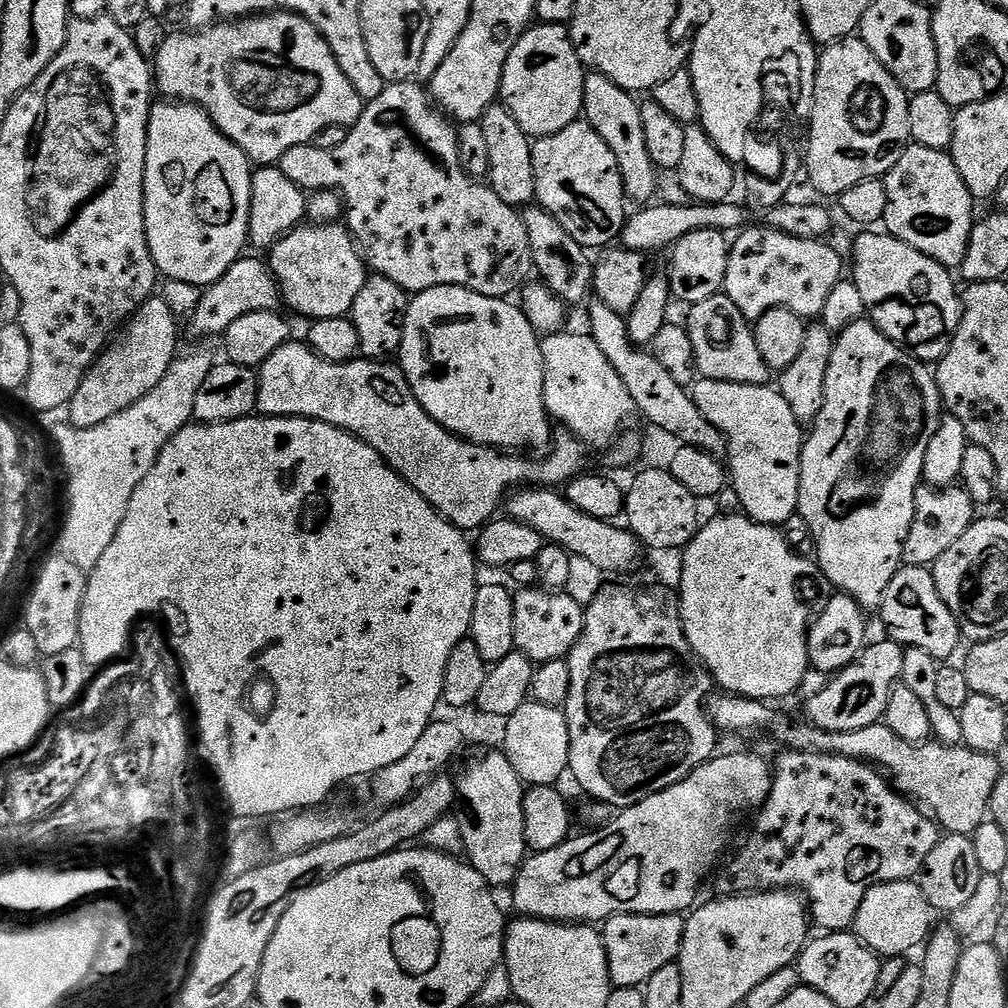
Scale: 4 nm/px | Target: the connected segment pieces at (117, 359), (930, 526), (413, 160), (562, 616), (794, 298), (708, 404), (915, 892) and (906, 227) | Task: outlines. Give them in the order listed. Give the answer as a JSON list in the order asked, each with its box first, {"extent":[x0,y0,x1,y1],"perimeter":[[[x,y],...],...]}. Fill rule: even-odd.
[{"extent":[66,298,178,427],"perimeter":[[[149,298],[145,304],[140,305],[123,331],[109,343],[101,352],[100,359],[89,368],[82,386],[78,386],[74,398],[68,403],[66,415],[72,419],[69,420],[71,427],[98,426],[98,422],[114,418],[114,414],[126,410],[131,404],[138,402],[138,398],[150,394],[150,390],[154,390],[154,386],[162,382],[166,370],[170,370],[172,361],[178,355],[176,324],[178,318],[170,310],[170,306],[166,306],[164,299]]]},{"extent":[903,486,977,568],"perimeter":[[[953,486],[943,490],[920,487],[916,491],[914,522],[904,543],[903,563],[914,568],[927,568],[935,564],[942,554],[946,554],[946,550],[950,550],[950,546],[954,546],[954,542],[958,542],[958,538],[962,538],[962,534],[966,534],[977,512],[977,505],[972,503],[963,487]]]},{"extent":[278,82,534,297],"perimeter":[[[416,82],[387,85],[381,99],[365,103],[364,113],[358,118],[356,124],[347,129],[347,136],[341,145],[334,146],[334,150],[318,150],[315,143],[294,146],[286,150],[286,154],[282,154],[278,167],[282,170],[282,174],[286,174],[286,178],[290,178],[290,182],[303,188],[305,193],[339,192],[344,199],[346,227],[352,233],[352,239],[355,240],[356,247],[360,249],[365,265],[375,275],[385,276],[390,282],[402,286],[404,292],[415,294],[438,286],[462,286],[466,290],[483,296],[511,297],[511,292],[519,293],[523,289],[526,281],[534,272],[530,238],[526,238],[524,217],[517,209],[502,202],[502,198],[498,198],[498,194],[494,194],[494,190],[487,183],[479,184],[478,181],[468,177],[468,172],[464,169],[463,162],[460,161],[460,140],[456,137],[455,130],[452,129],[453,121],[436,107],[431,95],[425,89],[423,92],[419,86],[421,87]]]},{"extent":[512,586,585,666],"perimeter":[[[540,586],[519,589],[512,598],[514,602],[515,651],[526,654],[526,658],[530,658],[533,664],[537,666],[546,662],[565,659],[578,642],[578,638],[584,629],[585,605],[583,603],[579,604],[576,600],[579,599],[575,595],[565,594],[560,590],[545,590]]]},{"extent":[722,226,845,322],"perimeter":[[[753,226],[745,227],[743,231],[741,231],[739,235],[731,241],[728,250],[728,261],[726,262],[726,278],[724,279],[724,286],[722,289],[723,295],[728,296],[730,298],[730,302],[734,302],[734,306],[738,306],[738,310],[742,310],[742,314],[749,322],[760,320],[764,314],[770,310],[774,310],[775,308],[789,308],[794,314],[798,314],[805,318],[819,317],[822,306],[826,306],[826,298],[830,298],[830,290],[834,290],[834,286],[842,278],[843,272],[840,271],[842,271],[843,268],[845,271],[845,261],[840,260],[839,254],[835,253],[823,239],[813,238],[807,240],[806,238],[798,238],[797,236],[786,234],[785,232],[779,232],[778,230],[774,230],[767,226],[761,226],[761,228],[752,227]]]},{"extent":[690,379,802,526],"perimeter":[[[697,379],[696,385],[691,385],[690,391],[692,400],[698,406],[698,410],[706,418],[706,422],[710,422],[714,426],[718,426],[718,430],[726,438],[728,443],[728,455],[726,457],[726,468],[730,473],[730,488],[736,491],[736,496],[740,499],[743,515],[748,519],[758,522],[759,524],[770,524],[773,526],[784,526],[791,516],[797,515],[800,507],[800,449],[802,447],[802,425],[799,420],[794,418],[794,410],[790,410],[790,402],[786,402],[786,398],[782,398],[782,394],[775,387],[768,384],[731,384],[730,382],[722,382],[721,380]]]},{"extent":[854,880,934,958],"perimeter":[[[912,880],[886,882],[866,890],[866,898],[862,898],[862,906],[858,906],[854,935],[881,958],[907,957],[908,952],[919,949],[927,941],[934,928],[932,916],[934,909],[926,902],[919,883]]]},{"extent":[882,143,978,269],"perimeter":[[[909,143],[902,158],[898,158],[898,162],[882,179],[886,186],[886,214],[882,224],[887,235],[906,242],[906,246],[914,246],[914,250],[934,258],[934,262],[938,262],[943,268],[959,269],[966,258],[966,246],[972,237],[972,226],[978,219],[978,213],[977,205],[970,190],[966,190],[966,182],[962,182],[962,174],[958,174],[958,166],[954,166],[951,155],[948,152],[930,150],[921,144]]]}]

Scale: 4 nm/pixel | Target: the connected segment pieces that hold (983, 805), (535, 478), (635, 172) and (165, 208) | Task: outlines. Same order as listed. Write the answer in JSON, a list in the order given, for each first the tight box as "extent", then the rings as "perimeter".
[{"extent":[706,694,1002,836],"perimeter":[[[716,694],[711,697],[710,703],[707,705],[706,711],[708,713],[708,720],[717,730],[717,733],[724,734],[724,732],[764,732],[767,728],[772,728],[772,736],[777,740],[778,743],[784,744],[785,749],[788,750],[823,750],[826,752],[835,752],[841,756],[851,756],[854,760],[865,761],[877,769],[883,770],[892,787],[896,789],[900,795],[905,796],[907,800],[911,800],[913,804],[924,809],[925,812],[931,814],[936,823],[940,825],[941,829],[945,833],[954,835],[954,836],[971,836],[973,832],[978,830],[978,826],[982,823],[985,823],[986,817],[989,815],[990,809],[992,807],[992,795],[996,789],[996,783],[1000,781],[1002,775],[1002,769],[1000,769],[1000,764],[995,755],[989,754],[987,752],[975,752],[973,748],[966,748],[963,746],[957,746],[954,744],[942,744],[939,742],[925,742],[923,744],[911,744],[906,742],[902,738],[898,738],[898,734],[894,734],[894,730],[890,730],[887,724],[881,722],[875,724],[874,726],[862,726],[862,730],[846,730],[845,732],[827,732],[821,728],[815,728],[813,724],[807,722],[799,722],[800,724],[788,724],[788,720],[784,716],[776,716],[775,707],[769,706],[763,700],[747,700],[744,696],[734,696],[731,694]]]},{"extent":[257,343,586,534],"perimeter":[[[307,343],[284,344],[258,369],[257,409],[265,416],[301,416],[307,420],[326,422],[357,436],[377,452],[440,516],[445,516],[455,528],[465,534],[475,533],[501,511],[513,490],[521,486],[564,486],[585,471],[586,448],[571,434],[557,435],[548,460],[527,460],[524,454],[505,454],[503,451],[486,448],[482,444],[471,444],[468,440],[446,431],[419,402],[408,385],[408,380],[399,367],[392,362],[377,362],[357,358],[348,364],[335,364],[317,356]]]},{"extent":[582,74,658,201],"perimeter":[[[599,74],[585,75],[582,116],[590,126],[594,126],[594,130],[598,130],[598,138],[602,138],[606,146],[610,146],[610,154],[618,158],[618,170],[624,179],[625,197],[629,201],[651,201],[651,196],[656,192],[658,169],[650,158],[650,150],[646,150],[646,134],[642,130],[642,114],[637,97],[610,78]]]},{"extent":[144,102,254,286],"perimeter":[[[187,102],[153,103],[152,113],[148,119],[148,141],[146,142],[146,170],[144,171],[144,229],[150,246],[150,254],[156,263],[157,273],[161,277],[178,282],[190,282],[201,286],[211,286],[218,282],[234,266],[236,260],[245,255],[248,244],[248,219],[250,218],[250,186],[254,165],[248,155],[230,138],[226,138],[214,126],[214,122],[207,116],[198,104]]]}]

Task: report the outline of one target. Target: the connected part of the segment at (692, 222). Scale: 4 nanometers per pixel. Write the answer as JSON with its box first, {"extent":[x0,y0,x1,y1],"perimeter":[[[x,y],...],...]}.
{"extent":[619,202,749,252],"perimeter":[[[684,202],[680,204],[656,204],[644,206],[641,212],[636,212],[624,221],[624,231],[620,233],[619,243],[632,252],[660,252],[671,249],[686,234],[694,234],[694,230],[718,230],[725,234],[736,234],[749,223],[748,216],[733,202],[722,204],[698,204]]]}

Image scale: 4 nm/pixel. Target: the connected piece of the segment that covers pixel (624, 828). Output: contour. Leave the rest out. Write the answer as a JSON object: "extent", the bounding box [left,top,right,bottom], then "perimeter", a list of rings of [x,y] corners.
{"extent":[511,752,774,926],"perimeter":[[[752,752],[719,756],[691,772],[680,784],[623,809],[604,828],[585,831],[585,836],[573,835],[554,850],[529,855],[511,889],[512,904],[520,911],[517,913],[534,920],[554,920],[557,924],[593,926],[611,916],[675,916],[687,913],[697,903],[700,883],[719,862],[736,823],[748,811],[751,813],[761,808],[772,789],[774,768],[769,761],[767,764]]]}

